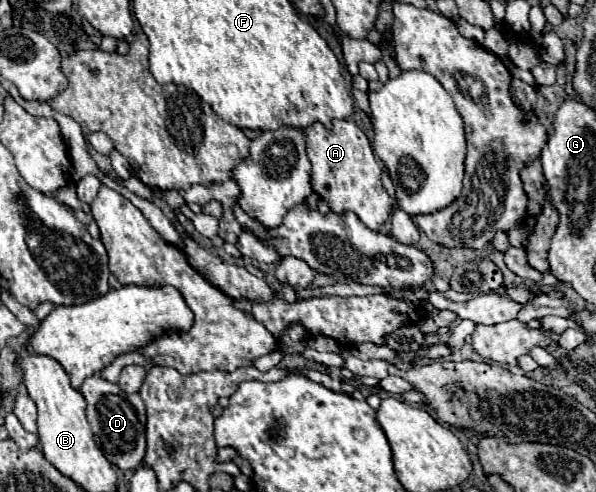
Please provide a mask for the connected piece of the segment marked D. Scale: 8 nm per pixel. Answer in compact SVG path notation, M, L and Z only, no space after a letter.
M101 375L87 377L79 391L87 401L87 419L107 461L121 471L137 469L145 457L145 405L141 397L127 395L117 383L105 381Z

